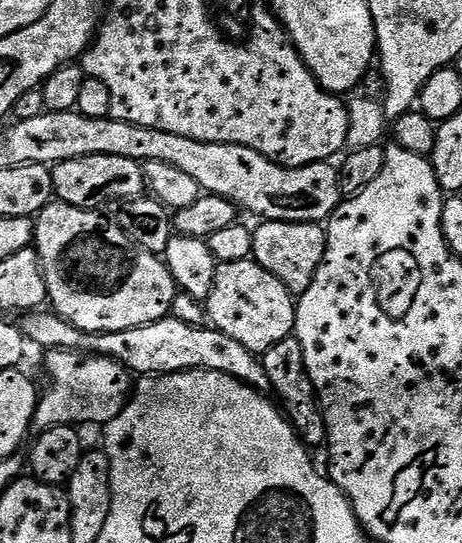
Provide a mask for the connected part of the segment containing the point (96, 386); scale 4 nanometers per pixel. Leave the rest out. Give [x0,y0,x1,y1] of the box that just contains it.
[33,350,133,431]

